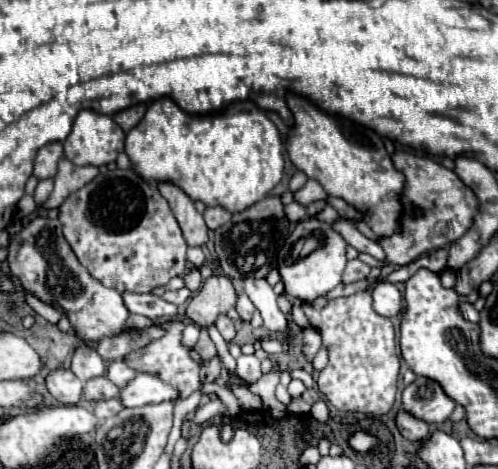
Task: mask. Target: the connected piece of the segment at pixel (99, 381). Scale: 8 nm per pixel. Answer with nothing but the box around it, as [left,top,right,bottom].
[84,376,120,400]

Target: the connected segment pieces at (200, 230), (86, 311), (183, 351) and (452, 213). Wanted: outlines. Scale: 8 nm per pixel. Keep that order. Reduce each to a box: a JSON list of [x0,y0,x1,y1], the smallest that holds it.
[[158,182,208,246],[8,218,130,342],[124,320,200,398],[380,152,480,266]]

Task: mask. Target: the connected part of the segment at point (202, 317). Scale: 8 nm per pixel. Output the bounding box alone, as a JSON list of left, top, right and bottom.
[186,274,236,360]

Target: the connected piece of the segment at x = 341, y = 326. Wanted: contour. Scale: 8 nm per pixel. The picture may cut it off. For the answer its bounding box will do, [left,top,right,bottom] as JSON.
[304,292,400,416]

